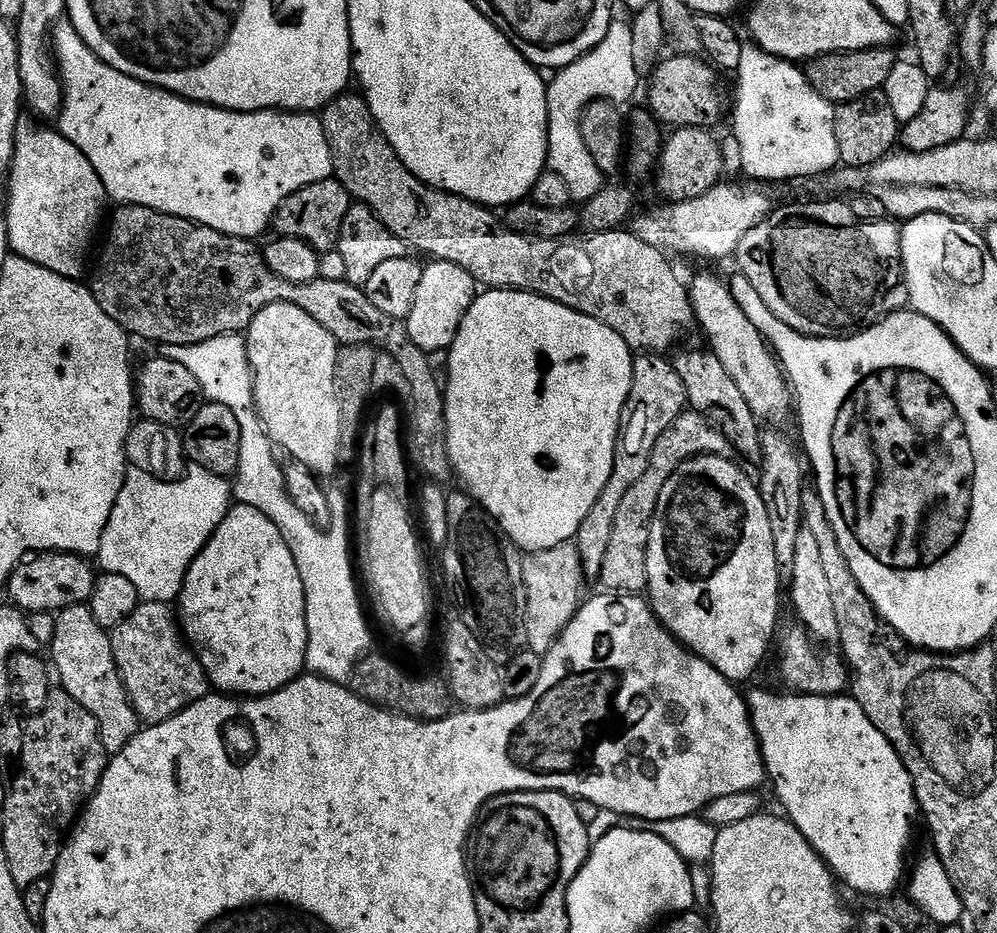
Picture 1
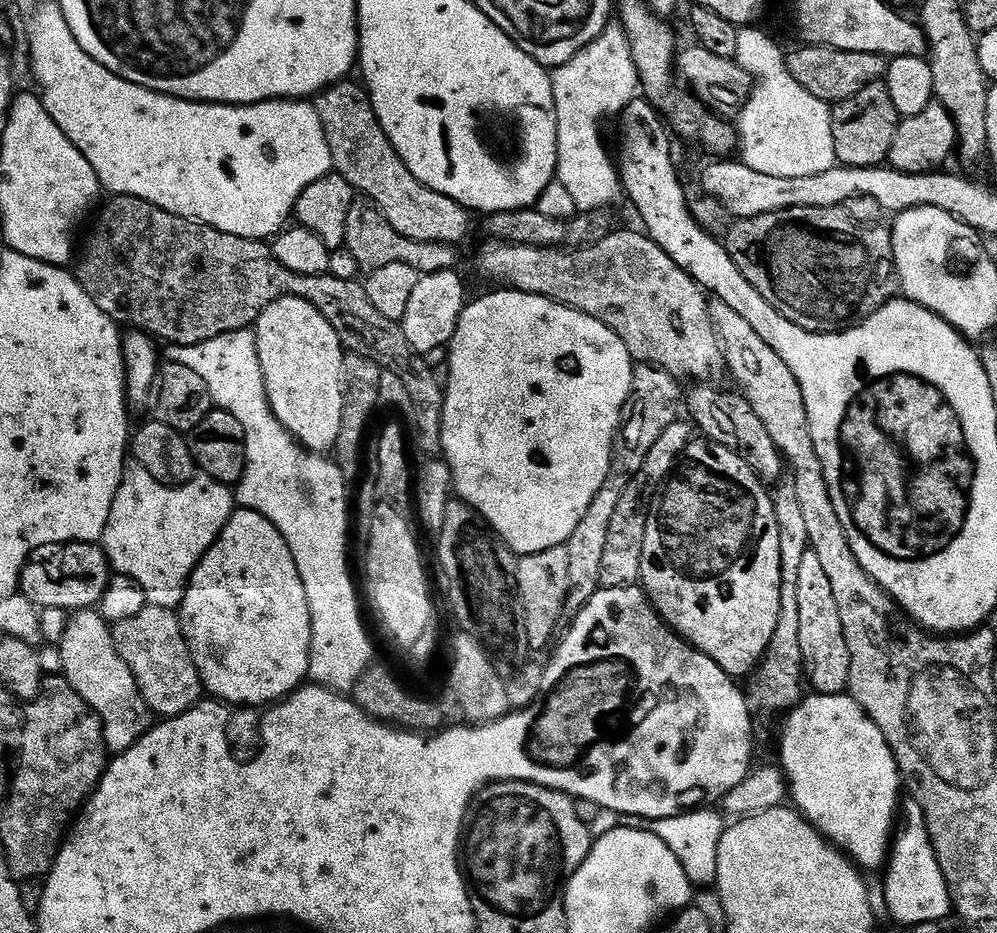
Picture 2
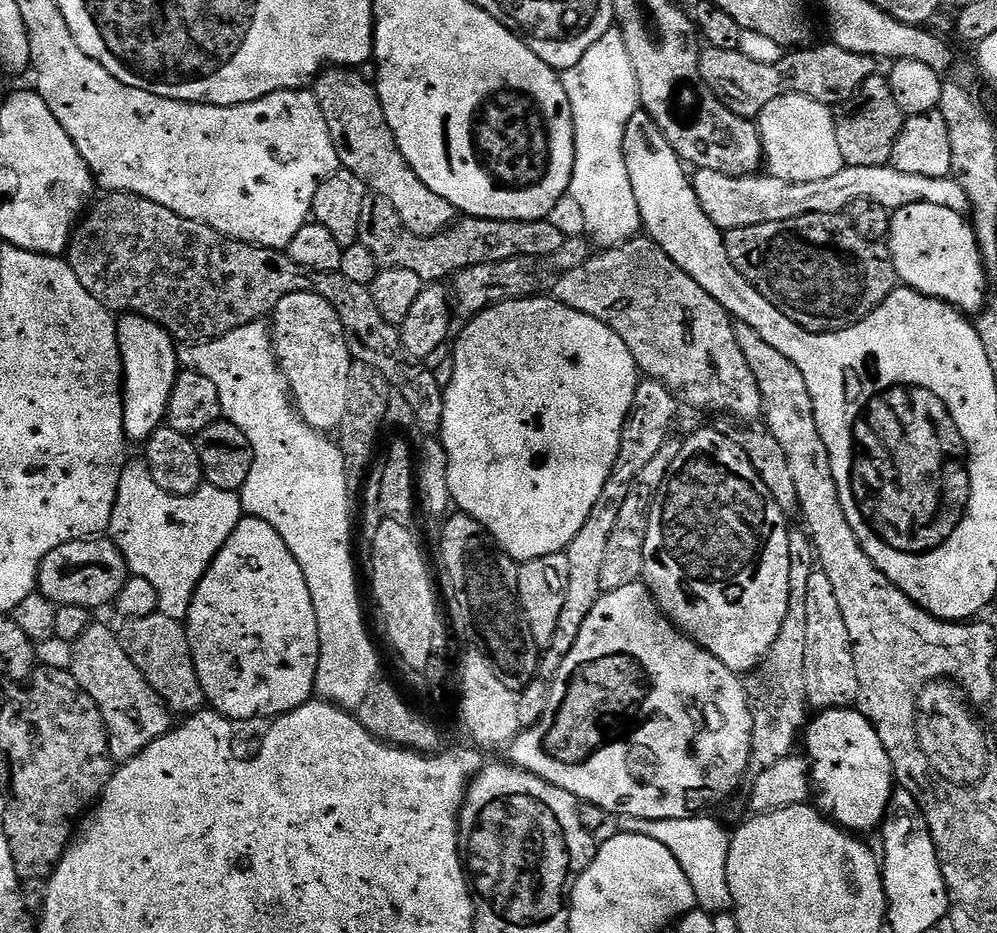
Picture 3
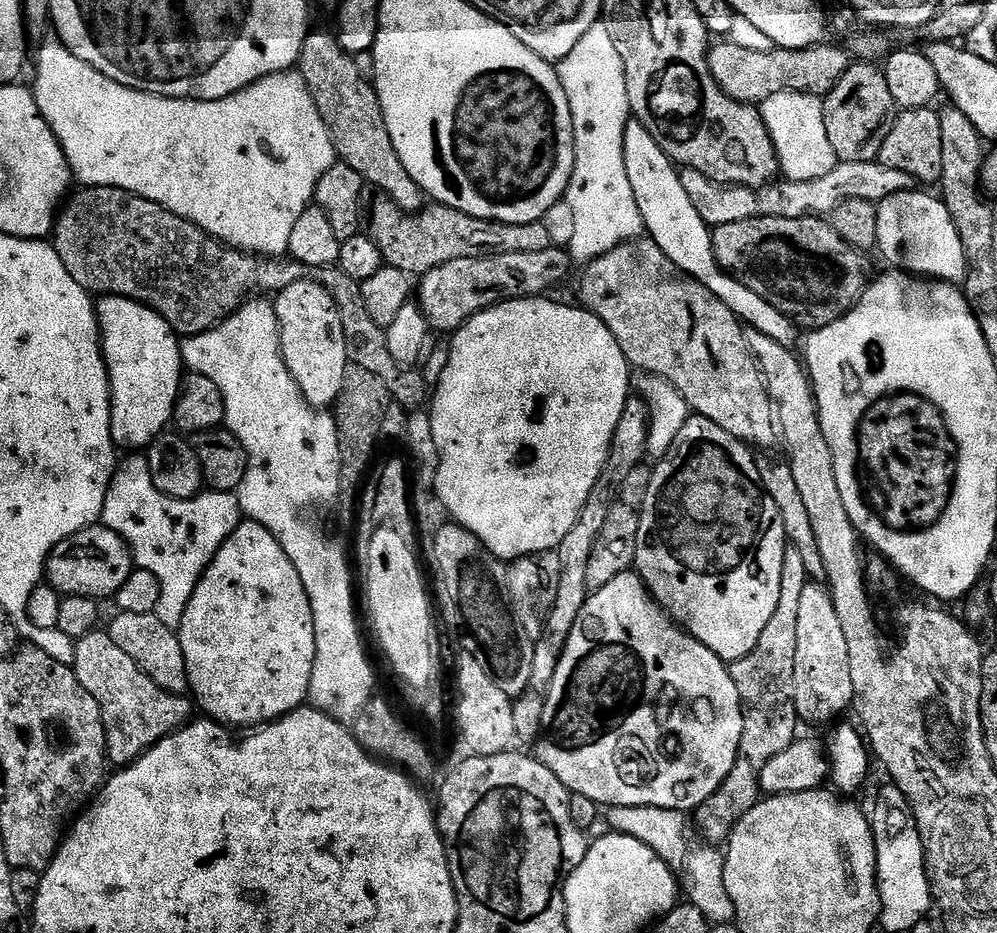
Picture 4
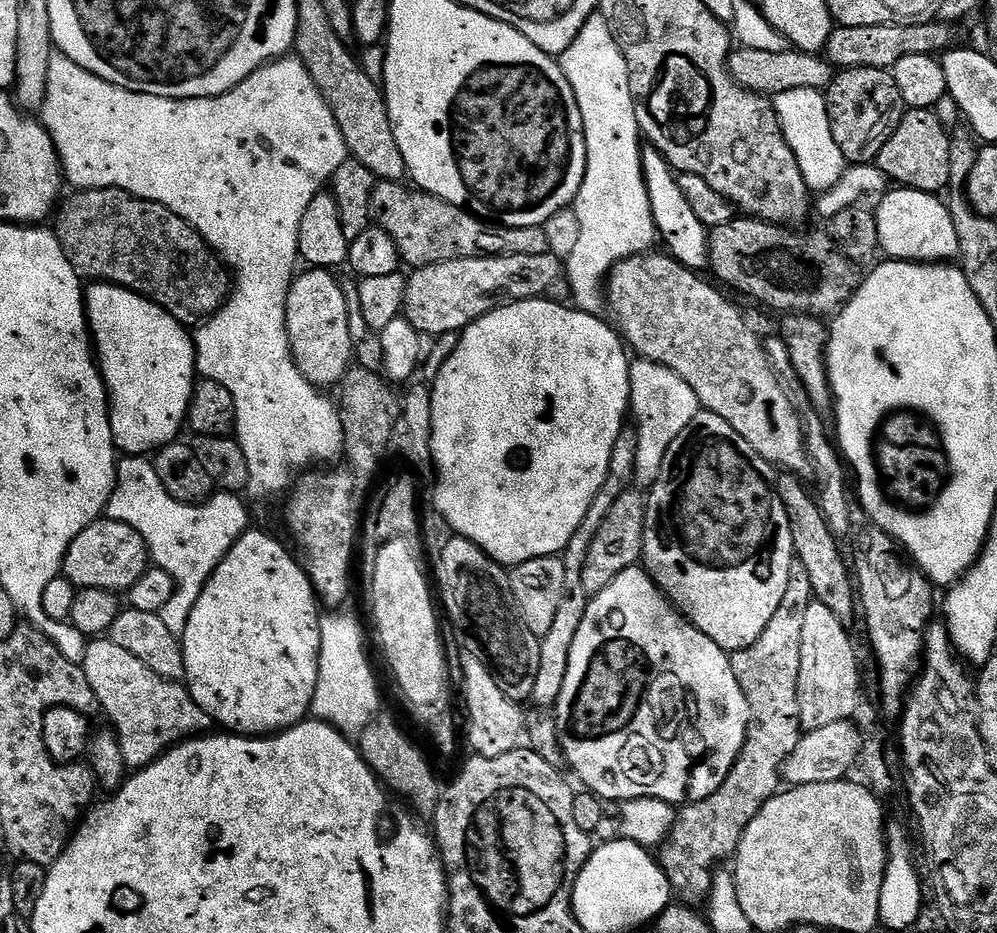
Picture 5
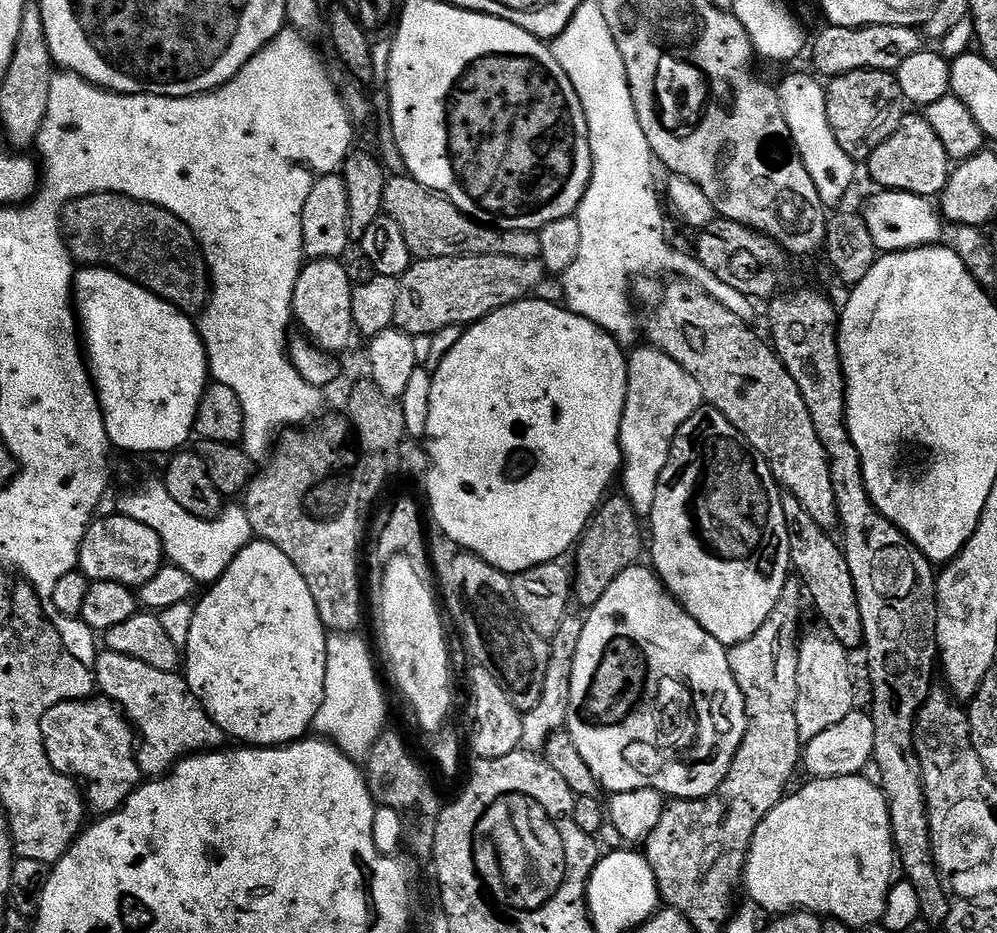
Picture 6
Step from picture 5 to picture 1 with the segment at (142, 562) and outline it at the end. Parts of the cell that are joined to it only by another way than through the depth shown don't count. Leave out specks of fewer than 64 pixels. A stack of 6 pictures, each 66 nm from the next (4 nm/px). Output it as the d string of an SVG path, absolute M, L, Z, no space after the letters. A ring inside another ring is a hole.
M37 552L23 556L18 566L8 579L6 591L13 605L25 614L33 612L50 612L58 614L62 609L69 608L72 604L82 604L92 599L92 591L96 585L97 569L91 568L89 561L82 556L75 556L73 552Z

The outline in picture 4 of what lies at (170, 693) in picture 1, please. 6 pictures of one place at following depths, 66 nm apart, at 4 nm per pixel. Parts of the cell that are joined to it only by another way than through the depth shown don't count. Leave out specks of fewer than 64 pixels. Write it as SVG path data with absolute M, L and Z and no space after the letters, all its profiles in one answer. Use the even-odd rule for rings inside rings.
M120 612L113 618L112 625L107 625L106 631L121 650L126 650L126 654L130 654L134 662L138 662L140 669L150 679L162 686L162 690L172 692L175 696L183 696L189 691L188 663L177 629L163 624L159 615Z

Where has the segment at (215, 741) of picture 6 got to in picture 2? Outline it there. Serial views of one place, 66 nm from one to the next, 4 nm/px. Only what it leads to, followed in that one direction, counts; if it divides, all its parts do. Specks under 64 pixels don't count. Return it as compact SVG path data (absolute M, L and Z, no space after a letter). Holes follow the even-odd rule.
M96 610L75 613L69 619L68 629L58 647L64 667L62 674L98 714L109 753L130 750L130 746L137 744L154 727L154 714L146 698L142 698L142 690L138 690L138 682L134 674L130 674L130 666L122 662L122 654L118 654L118 646L114 646L108 621L103 620Z

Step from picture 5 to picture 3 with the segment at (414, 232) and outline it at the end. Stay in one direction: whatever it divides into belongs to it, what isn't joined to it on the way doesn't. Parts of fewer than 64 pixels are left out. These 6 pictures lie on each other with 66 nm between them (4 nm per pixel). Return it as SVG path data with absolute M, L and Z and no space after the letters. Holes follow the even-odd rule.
M370 194L366 202L362 202L362 214L358 217L358 242L374 254L377 265L384 268L401 268L418 274L418 278L425 282L444 282L461 272L464 268L479 264L493 264L503 260L519 260L541 256L553 256L563 246L566 237L562 230L556 229L547 218L543 220L491 220L477 216L464 216L448 225L443 232L436 232L433 236L420 236L407 228L398 218L394 206L386 202L386 198Z

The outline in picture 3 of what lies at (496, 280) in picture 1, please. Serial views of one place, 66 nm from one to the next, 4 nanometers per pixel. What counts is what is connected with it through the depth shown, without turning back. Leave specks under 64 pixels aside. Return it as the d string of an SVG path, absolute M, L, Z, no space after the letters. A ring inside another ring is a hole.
M329 66L314 81L316 101L322 110L322 118L326 118L326 130L330 130L340 167L350 170L350 174L358 174L369 193L386 198L410 231L420 236L443 232L457 219L456 209L414 174L402 150L398 150L375 83L358 73L351 68ZM640 239L605 247L582 266L559 273L551 295L560 304L610 326L626 342L637 369L666 385L683 403L729 412L740 422L759 421L764 399L736 341L733 317L652 239Z

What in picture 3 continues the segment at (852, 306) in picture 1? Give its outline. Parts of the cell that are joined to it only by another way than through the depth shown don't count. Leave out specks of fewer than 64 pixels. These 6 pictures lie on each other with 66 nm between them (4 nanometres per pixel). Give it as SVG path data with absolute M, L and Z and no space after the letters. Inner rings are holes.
M802 214L798 218L786 218L782 222L758 222L758 226L730 228L724 232L724 245L726 254L730 254L730 262L734 262L734 266L742 274L742 278L746 278L746 282L755 286L758 294L762 294L762 298L774 302L774 306L778 306L778 310L782 310L782 314L786 314L786 318L790 318L808 332L838 332L841 328L856 323L857 320L867 316L898 284L892 252L888 249L887 243L868 240L862 234L858 234L856 226L844 214Z

